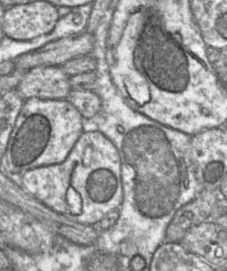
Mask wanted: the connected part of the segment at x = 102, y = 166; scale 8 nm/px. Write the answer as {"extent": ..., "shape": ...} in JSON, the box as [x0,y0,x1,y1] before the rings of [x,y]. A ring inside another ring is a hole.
{"extent":[21,131,122,227],"shape":[[[100,131],[83,132],[64,162],[24,172],[21,188],[55,212],[78,223],[97,227],[107,213],[118,210],[122,204],[121,158],[115,145]],[[69,187],[81,197],[82,211],[78,215],[70,212],[66,202]]]}

